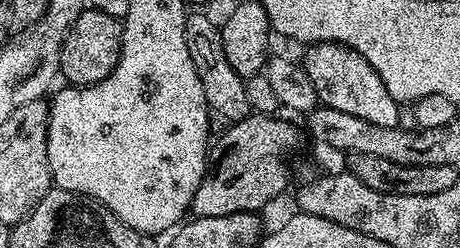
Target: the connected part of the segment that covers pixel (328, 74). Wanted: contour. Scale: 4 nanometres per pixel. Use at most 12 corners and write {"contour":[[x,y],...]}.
{"contour":[[310,44],[303,68],[326,109],[379,127],[402,106],[354,49]]}

